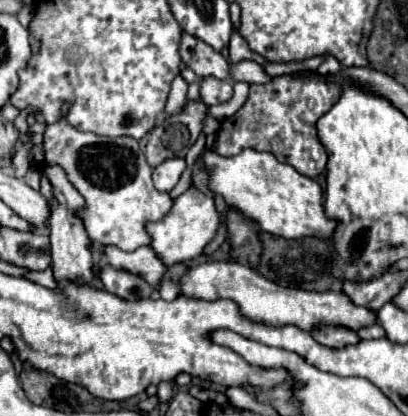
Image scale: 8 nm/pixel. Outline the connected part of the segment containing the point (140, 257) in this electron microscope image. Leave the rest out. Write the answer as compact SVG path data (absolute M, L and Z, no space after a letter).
M105 247L103 255L99 257L99 261L95 263L95 271L99 271L99 267L103 265L113 265L117 269L127 269L127 271L133 271L141 277L145 277L153 287L159 287L161 283L161 277L165 273L165 265L157 259L157 255L153 253L151 247L141 247L141 249L135 249L131 253L125 253L117 247Z

